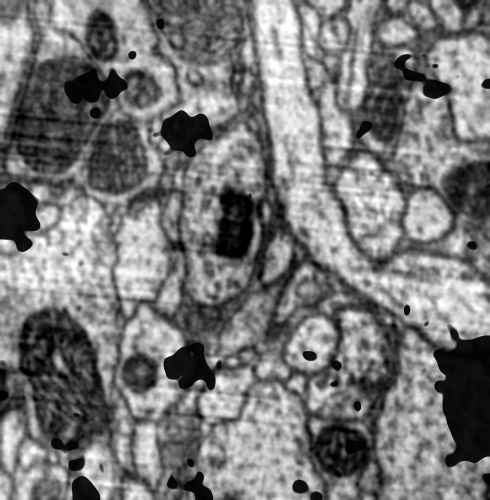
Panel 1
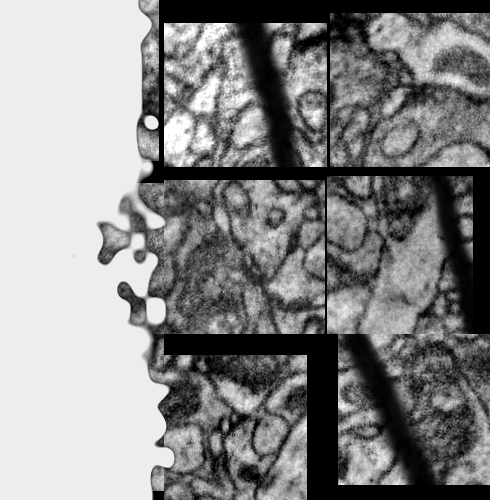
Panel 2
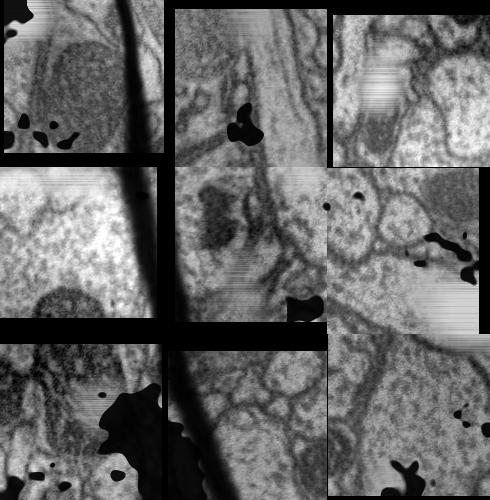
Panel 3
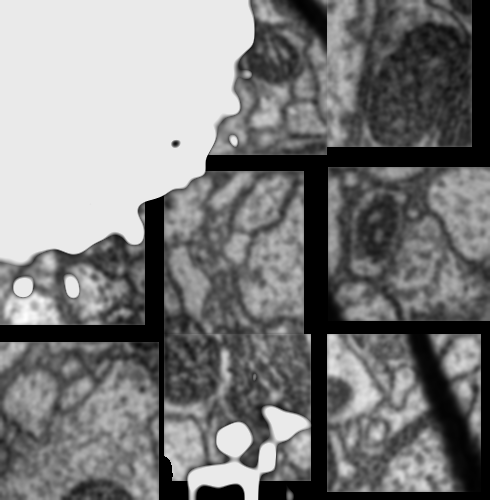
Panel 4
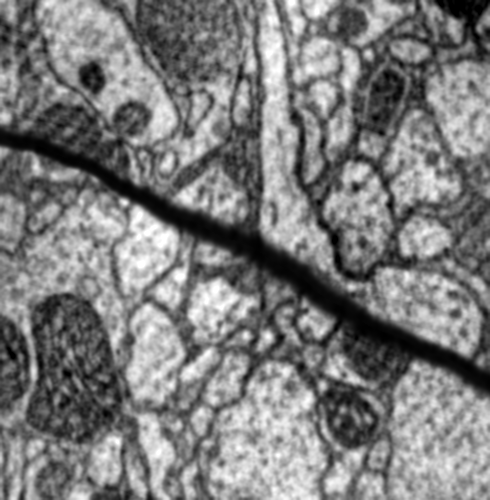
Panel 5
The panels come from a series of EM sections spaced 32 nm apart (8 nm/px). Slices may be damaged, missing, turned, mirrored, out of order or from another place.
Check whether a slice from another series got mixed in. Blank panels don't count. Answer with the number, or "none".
2

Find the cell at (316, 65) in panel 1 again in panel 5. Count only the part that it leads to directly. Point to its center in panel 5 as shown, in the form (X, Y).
(324, 96)

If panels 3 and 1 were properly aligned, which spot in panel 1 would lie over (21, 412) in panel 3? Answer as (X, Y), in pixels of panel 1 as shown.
(10, 405)

